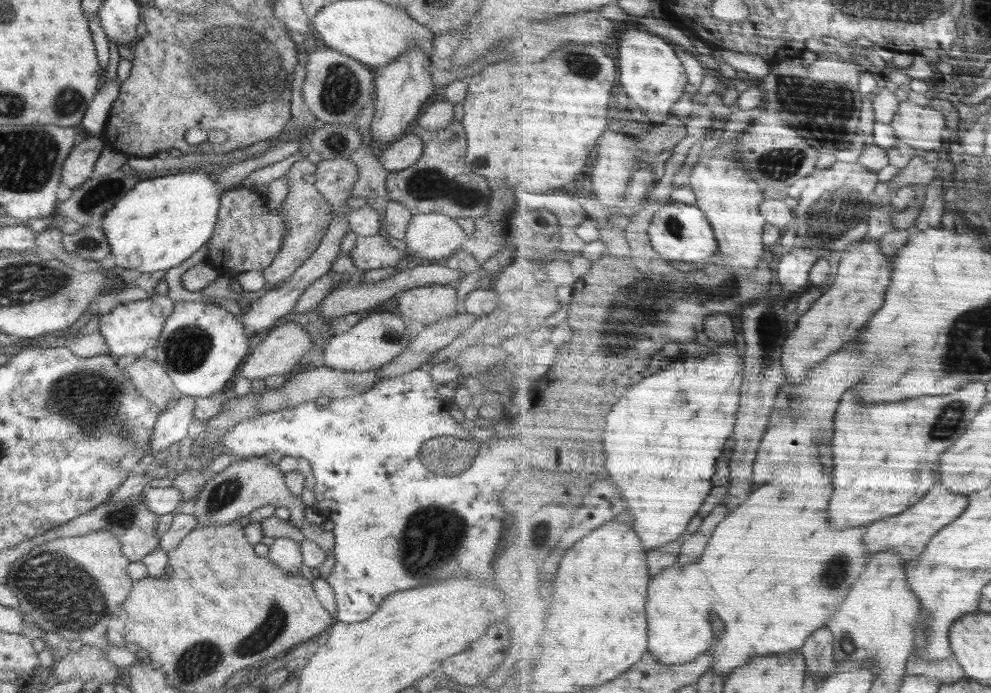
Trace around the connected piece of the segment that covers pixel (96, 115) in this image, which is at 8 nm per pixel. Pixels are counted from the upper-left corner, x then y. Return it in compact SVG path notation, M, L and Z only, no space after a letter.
M112 79L100 86L94 95L91 104L88 104L88 110L84 112L84 118L80 122L80 127L86 131L88 135L101 137L101 133L106 128L108 122L108 114L112 110L112 104L118 100L120 96L120 88L123 81L120 79Z

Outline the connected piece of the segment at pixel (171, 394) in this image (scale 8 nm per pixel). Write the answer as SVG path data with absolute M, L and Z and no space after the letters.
M138 358L134 364L130 364L123 370L132 380L136 392L140 392L140 396L152 402L158 408L159 414L176 406L177 400L183 397L183 394L178 392L176 386L170 382L164 368L154 360Z

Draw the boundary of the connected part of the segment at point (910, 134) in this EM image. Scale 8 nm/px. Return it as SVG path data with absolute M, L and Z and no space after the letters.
M910 100L901 102L900 110L893 120L897 138L908 142L921 152L942 150L947 122L944 113L932 106L921 106Z

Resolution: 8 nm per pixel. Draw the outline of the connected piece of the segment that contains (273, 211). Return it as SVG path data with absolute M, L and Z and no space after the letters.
M254 187L220 192L216 227L212 239L207 243L204 262L214 268L219 277L264 271L272 265L287 234L287 220L280 214L280 206L272 206L268 198L259 194Z

